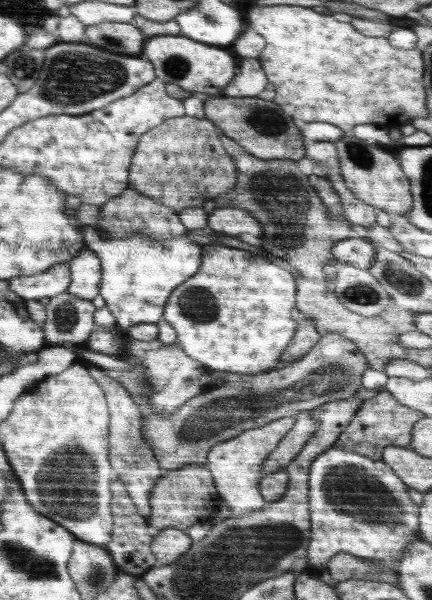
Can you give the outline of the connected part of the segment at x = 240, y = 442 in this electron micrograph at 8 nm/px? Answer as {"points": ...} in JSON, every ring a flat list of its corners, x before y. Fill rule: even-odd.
{"points":[[292,415,276,419,264,424,263,427,244,431,244,434,212,447,205,466,210,470,219,497,228,506,230,515,233,517,246,515,270,504,260,495,259,482,262,477,259,473,264,461,282,442,288,431,291,431,294,423,296,423,296,417]]}

